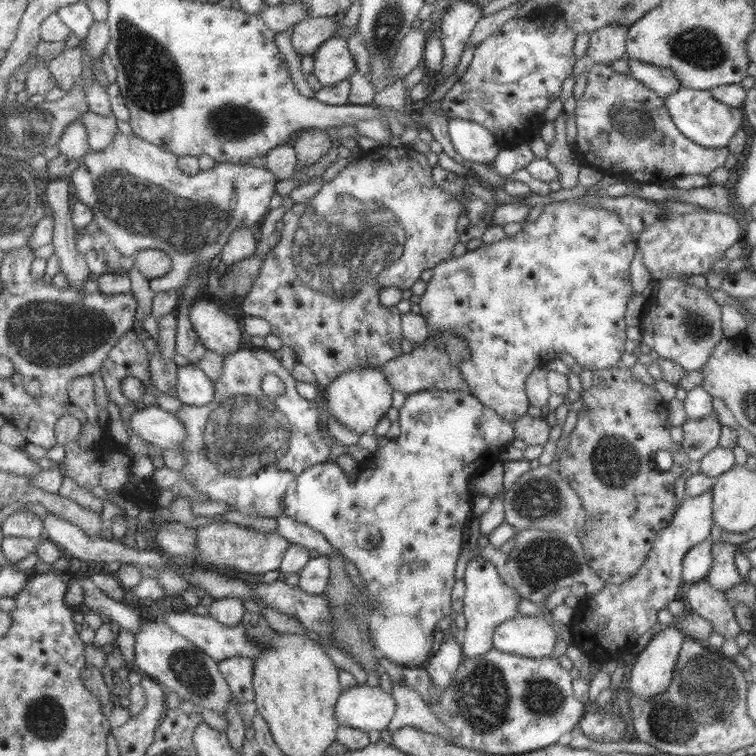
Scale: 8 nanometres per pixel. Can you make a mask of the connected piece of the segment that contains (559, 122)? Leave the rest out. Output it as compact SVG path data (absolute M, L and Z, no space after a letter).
M558 116L553 121L555 135L552 143L547 144L546 159L556 168L556 179L560 188L571 188L576 185L579 166L575 162L567 141L565 141L565 116Z

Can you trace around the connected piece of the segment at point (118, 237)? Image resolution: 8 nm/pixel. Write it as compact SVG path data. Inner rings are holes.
M132 131L131 135L118 132L114 144L105 148L105 150L97 152L96 150L89 149L89 152L83 157L83 165L70 177L78 193L78 198L95 211L95 222L99 225L99 228L105 231L105 234L107 234L109 238L113 239L113 244L117 246L117 250L127 254L133 254L146 249L155 249L171 256L171 260L173 260L171 273L167 274L167 277L151 280L151 289L156 294L171 290L185 290L187 284L189 284L189 278L193 276L193 268L201 266L201 262L211 262L212 258L221 257L235 229L255 226L255 222L259 222L263 216L266 216L270 210L269 204L271 204L271 198L273 198L273 194L275 194L275 186L277 186L277 181L279 180L266 166L259 167L233 163L219 164L211 170L202 170L199 174L190 175L179 166L179 159L180 156L178 154L170 150L165 150L163 147L157 146L153 142L147 142L146 139L134 134L134 131Z

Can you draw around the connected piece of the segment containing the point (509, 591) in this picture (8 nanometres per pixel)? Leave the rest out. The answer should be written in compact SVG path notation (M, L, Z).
M481 557L468 560L461 577L464 582L462 614L466 625L464 631L459 633L460 649L464 658L475 658L485 654L492 647L495 627L517 614L515 607L521 596L514 587L508 586L502 580L493 564Z

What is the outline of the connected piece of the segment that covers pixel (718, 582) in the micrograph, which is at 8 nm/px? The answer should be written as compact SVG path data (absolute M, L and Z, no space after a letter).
M713 541L710 546L712 561L705 580L714 588L725 591L743 582L735 566L736 545Z

